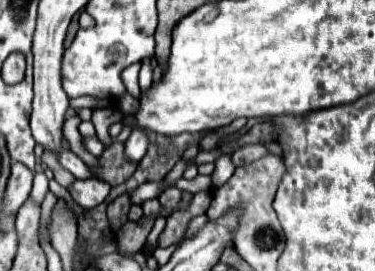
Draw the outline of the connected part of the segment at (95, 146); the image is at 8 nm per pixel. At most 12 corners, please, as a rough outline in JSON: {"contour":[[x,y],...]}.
{"contour":[[97,137],[83,138],[85,151],[101,157],[105,149]]}

